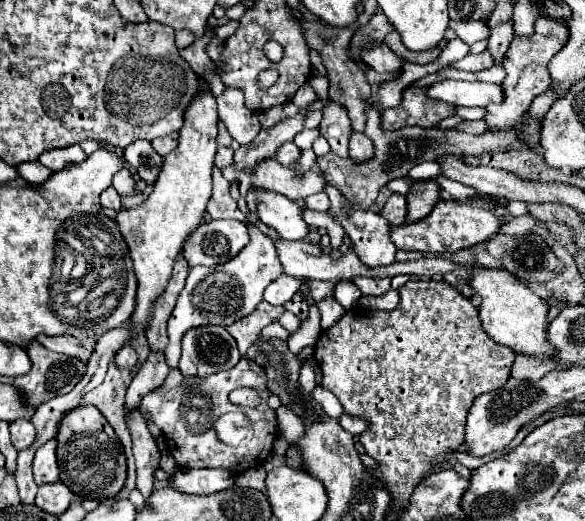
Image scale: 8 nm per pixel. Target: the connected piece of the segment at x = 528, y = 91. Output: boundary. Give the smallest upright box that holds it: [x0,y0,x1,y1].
[484,16,568,132]

